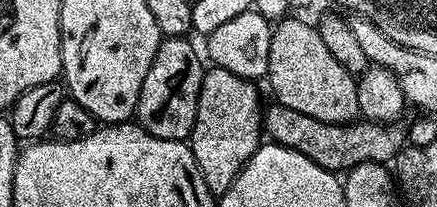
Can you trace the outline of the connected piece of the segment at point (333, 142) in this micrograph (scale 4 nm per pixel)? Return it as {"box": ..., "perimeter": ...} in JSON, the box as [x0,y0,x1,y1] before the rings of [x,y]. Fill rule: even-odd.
{"box":[263,102,405,174],"perimeter":[[[271,102],[263,108],[263,136],[272,144],[280,144],[286,148],[297,150],[297,154],[305,154],[305,158],[313,158],[317,166],[336,174],[346,174],[359,164],[386,165],[394,161],[395,155],[405,147],[405,132],[402,127],[374,124],[371,120],[360,119],[349,124],[330,124],[317,118],[309,118],[309,114],[301,114],[297,110],[289,110],[289,106]]]}

